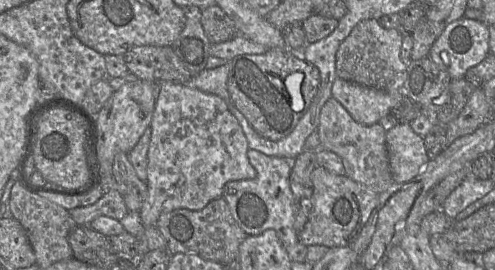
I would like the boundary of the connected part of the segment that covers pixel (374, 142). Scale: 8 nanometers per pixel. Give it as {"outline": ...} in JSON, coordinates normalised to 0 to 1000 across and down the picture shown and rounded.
{"outline":[[[669,359],[648,404],[640,493],[646,552],[669,559],[689,585],[703,659],[739,685],[762,719],[796,678],[786,622],[780,485],[766,456],[733,463],[719,452],[693,393]]]}

